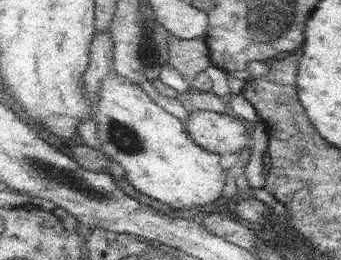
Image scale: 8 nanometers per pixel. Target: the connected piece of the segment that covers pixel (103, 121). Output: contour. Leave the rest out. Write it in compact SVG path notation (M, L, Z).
M110 72L109 75L102 81L102 87L100 87L100 97L98 97L98 103L94 116L98 122L98 140L102 142L102 148L107 157L114 158L114 160L120 163L122 169L125 171L125 177L138 191L160 200L164 203L168 203L173 208L182 209L182 211L188 211L188 209L200 210L199 216L212 211L213 206L216 204L216 200L222 196L222 187L226 185L226 173L224 168L220 165L220 154L204 149L200 144L196 143L188 131L184 129L185 124L178 119L175 115L168 113L163 107L160 107L155 101L150 99L150 96L144 91L143 87L136 83L130 83L130 81L120 78L116 73Z

